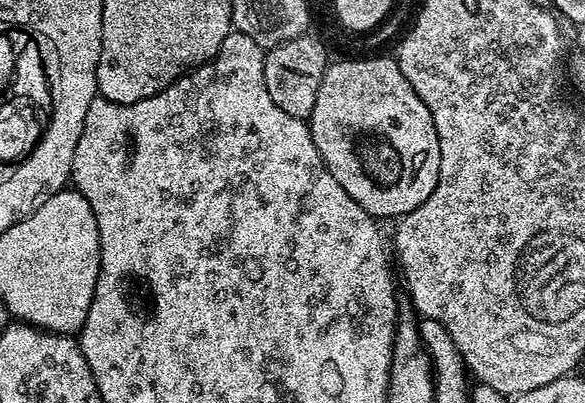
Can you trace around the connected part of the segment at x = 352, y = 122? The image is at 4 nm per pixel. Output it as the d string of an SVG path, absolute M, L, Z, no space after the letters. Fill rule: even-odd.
M393 57L331 61L308 125L328 172L374 219L397 220L432 196L440 172L440 140L424 100L404 80Z

